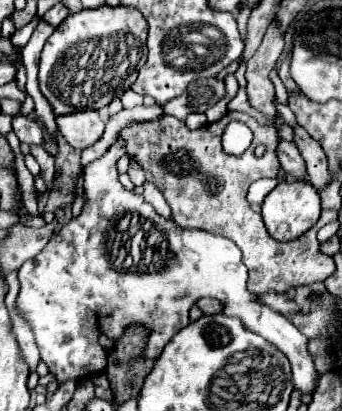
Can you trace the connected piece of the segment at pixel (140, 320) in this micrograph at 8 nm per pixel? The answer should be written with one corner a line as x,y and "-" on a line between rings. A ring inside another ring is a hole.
116,140
108,148
106,156
84,168
86,202
82,212
64,224
62,230
52,232
52,238
44,250
36,258
22,264
18,270
20,294
16,298
16,310
32,328
36,346
40,350
40,360
46,362
56,380
82,380
104,372
114,342
118,342
132,324
140,324
148,330
148,342
142,358
156,360
172,336
188,324
190,308
200,298
208,296
222,300
224,312
228,316
238,316
246,328
258,332
278,350
282,350
292,364
294,388
302,394
312,394
320,374
314,368
312,354
308,352
308,338
282,314
258,304
256,296
246,290
248,272
242,262
240,248
224,236
196,228
180,228
172,218
158,216
158,212
154,212
154,208
150,208
150,204
146,204
140,194
126,190
118,182
116,160
120,156
124,156
124,146
120,140

